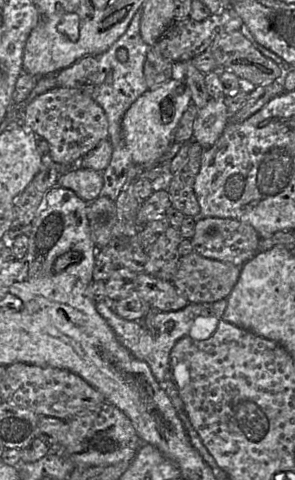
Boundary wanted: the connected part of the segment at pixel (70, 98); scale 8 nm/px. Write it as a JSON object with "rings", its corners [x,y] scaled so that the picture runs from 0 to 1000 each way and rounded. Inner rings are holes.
{"rings":[[[183,181],[98,213],[75,231],[75,260],[166,300],[166,323],[197,342],[261,342],[369,285],[359,238],[275,183]]]}

